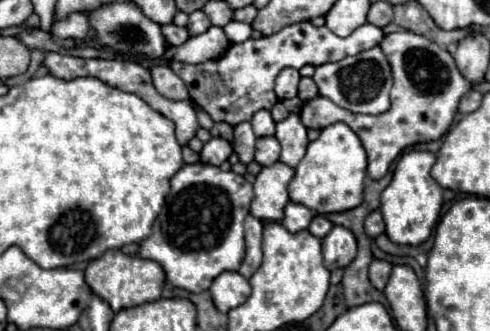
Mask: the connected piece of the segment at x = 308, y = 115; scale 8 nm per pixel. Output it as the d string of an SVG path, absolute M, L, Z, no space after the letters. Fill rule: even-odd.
M412 31L390 33L382 39L380 49L386 53L392 65L394 87L390 91L392 107L382 115L356 115L350 113L330 99L318 95L304 103L300 111L300 119L310 129L324 129L332 123L346 123L362 141L368 153L368 177L382 179L392 165L392 161L406 149L416 143L438 141L454 121L458 103L462 95L466 95L472 85L458 71L452 55L426 39L424 35L416 35Z

